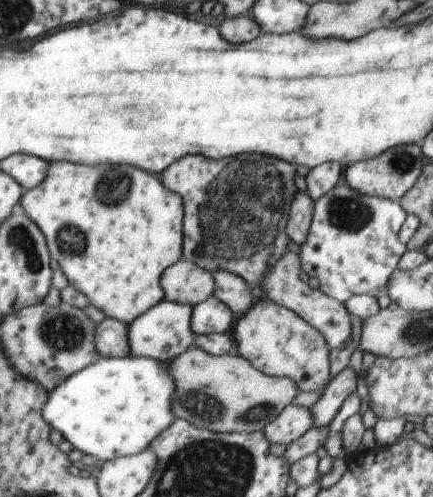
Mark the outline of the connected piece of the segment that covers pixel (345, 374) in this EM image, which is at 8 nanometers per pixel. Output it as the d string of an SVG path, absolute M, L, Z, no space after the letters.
M349 365L330 381L326 389L322 391L319 401L308 409L313 419L313 426L329 427L345 399L356 391L356 386L357 375Z

